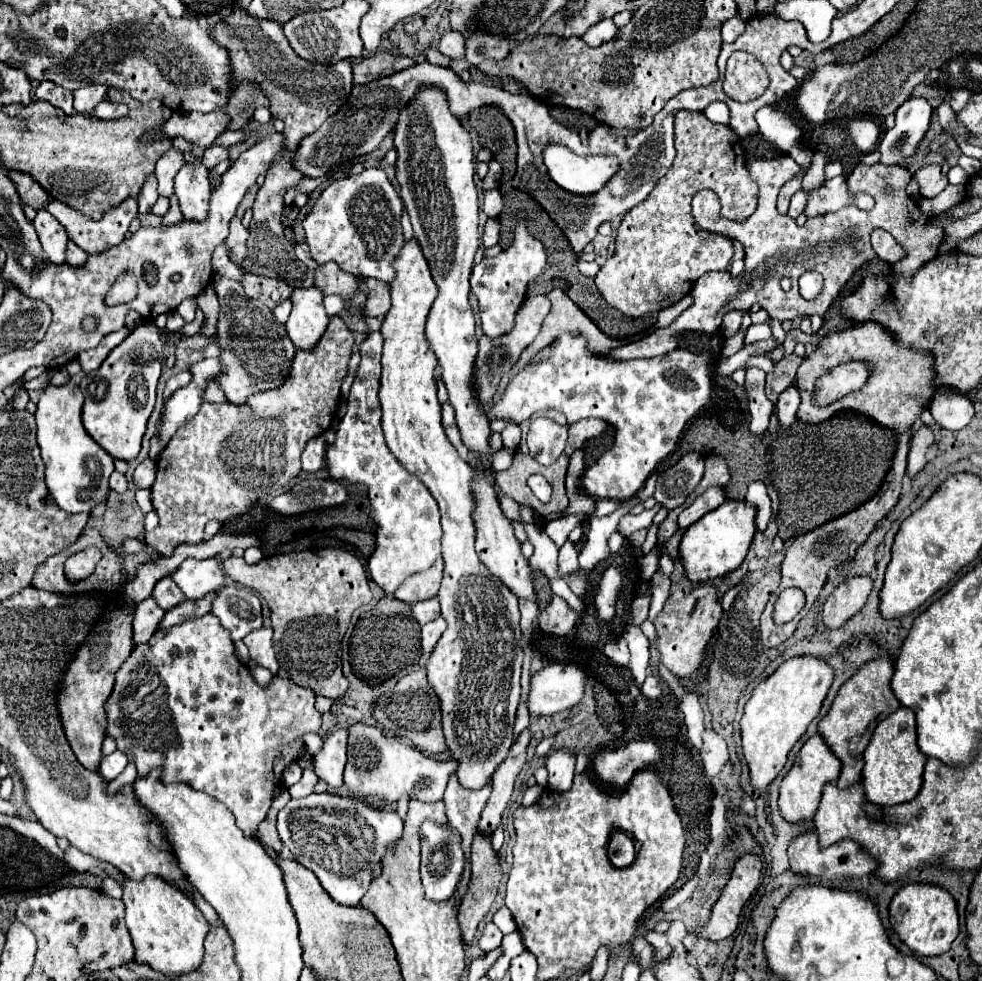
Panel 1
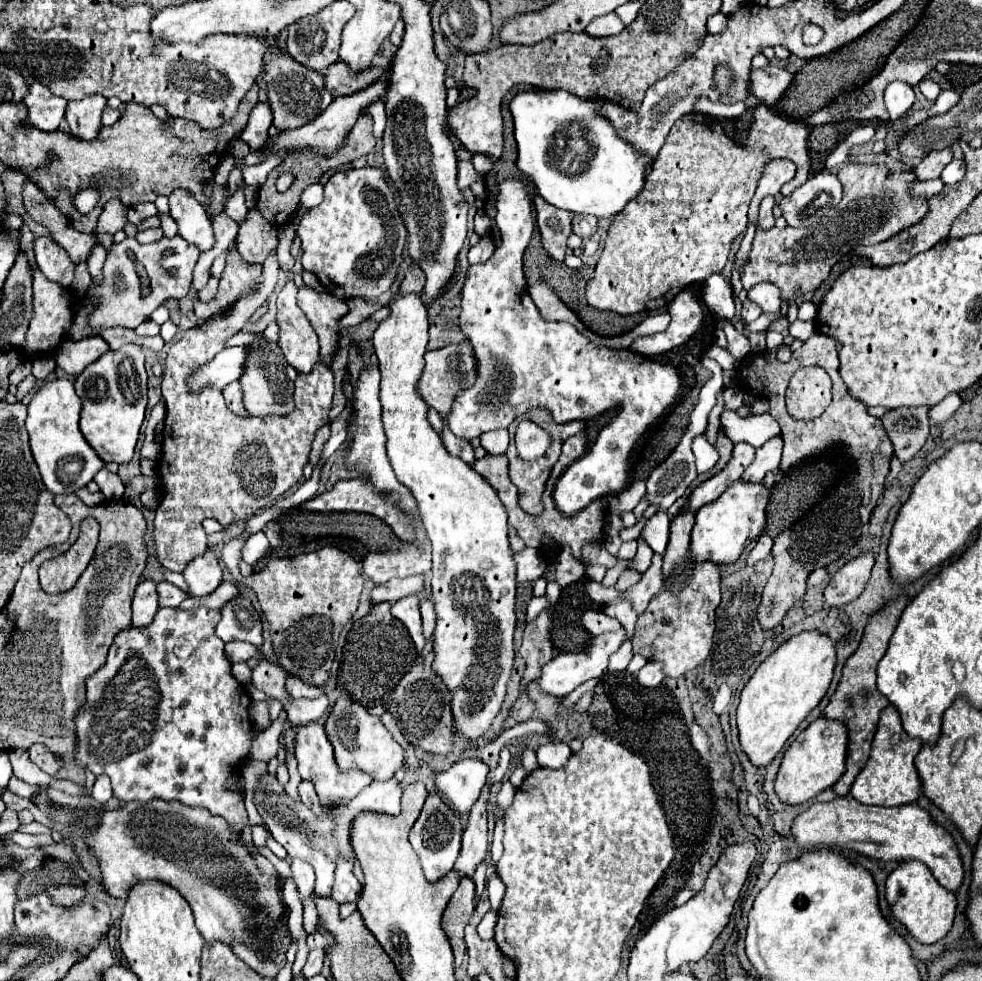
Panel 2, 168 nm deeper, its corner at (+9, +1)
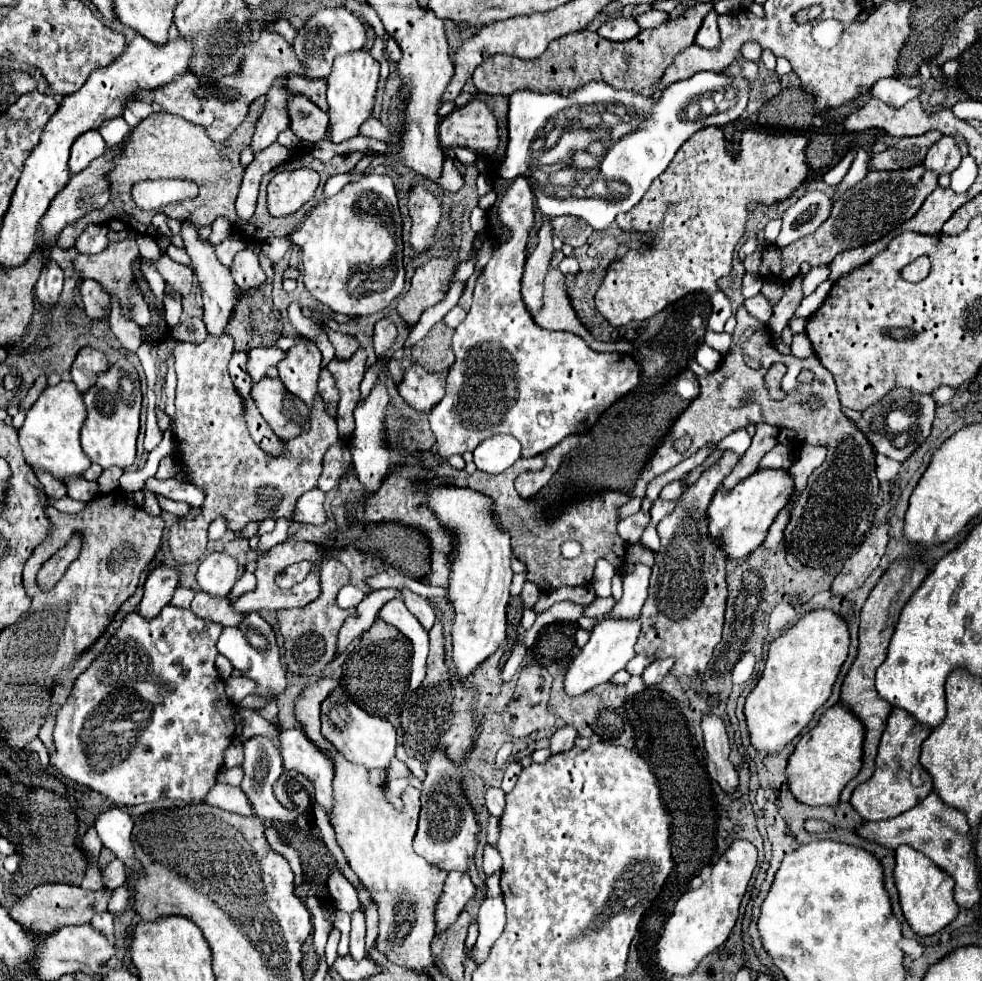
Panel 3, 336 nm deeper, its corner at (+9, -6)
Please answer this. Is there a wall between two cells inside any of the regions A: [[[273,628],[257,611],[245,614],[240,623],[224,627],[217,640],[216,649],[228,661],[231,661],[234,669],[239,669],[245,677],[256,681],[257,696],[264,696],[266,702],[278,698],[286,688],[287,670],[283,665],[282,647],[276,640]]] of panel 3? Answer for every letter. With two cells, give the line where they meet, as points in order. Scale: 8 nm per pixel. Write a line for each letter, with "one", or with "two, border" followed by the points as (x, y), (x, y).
A: one

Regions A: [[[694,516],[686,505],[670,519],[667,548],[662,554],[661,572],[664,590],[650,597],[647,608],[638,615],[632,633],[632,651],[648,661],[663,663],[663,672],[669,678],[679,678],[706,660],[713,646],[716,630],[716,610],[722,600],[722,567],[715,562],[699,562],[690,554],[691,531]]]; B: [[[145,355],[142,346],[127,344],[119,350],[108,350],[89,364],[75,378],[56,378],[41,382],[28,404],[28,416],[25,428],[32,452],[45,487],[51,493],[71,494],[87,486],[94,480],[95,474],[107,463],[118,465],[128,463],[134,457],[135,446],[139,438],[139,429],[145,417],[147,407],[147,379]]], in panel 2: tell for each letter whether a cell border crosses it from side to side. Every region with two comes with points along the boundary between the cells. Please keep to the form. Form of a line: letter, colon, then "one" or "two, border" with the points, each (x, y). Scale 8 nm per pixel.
A: one
B: two, border (73, 378), (73, 386), (81, 402), (79, 412), (80, 432), (104, 464)

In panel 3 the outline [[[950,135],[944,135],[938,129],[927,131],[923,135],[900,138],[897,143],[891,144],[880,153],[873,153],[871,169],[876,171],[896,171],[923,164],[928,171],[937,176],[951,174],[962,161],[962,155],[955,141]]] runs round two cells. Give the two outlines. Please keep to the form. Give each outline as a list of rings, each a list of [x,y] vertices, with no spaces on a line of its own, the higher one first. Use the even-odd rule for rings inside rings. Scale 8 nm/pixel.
[[[938,129],[923,135],[900,138],[880,153],[873,153],[871,169],[876,171],[896,171],[923,164],[931,146],[939,142],[944,134]]]
[[[944,135],[939,142],[931,146],[923,161],[924,167],[937,176],[951,174],[957,169],[961,164],[962,155],[955,140],[950,135]]]

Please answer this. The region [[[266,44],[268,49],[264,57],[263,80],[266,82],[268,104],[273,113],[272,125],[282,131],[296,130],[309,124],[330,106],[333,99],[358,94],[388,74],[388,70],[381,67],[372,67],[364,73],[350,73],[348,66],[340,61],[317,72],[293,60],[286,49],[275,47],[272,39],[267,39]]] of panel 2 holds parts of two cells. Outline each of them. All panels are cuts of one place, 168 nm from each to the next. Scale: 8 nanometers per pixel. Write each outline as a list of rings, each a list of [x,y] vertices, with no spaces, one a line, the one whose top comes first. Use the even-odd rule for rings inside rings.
[[[267,39],[268,49],[264,57],[263,80],[266,82],[268,104],[273,113],[273,123],[282,131],[296,130],[318,118],[328,108],[334,98],[324,90],[321,72],[310,70],[287,54],[286,49],[275,47],[272,39]]]
[[[334,62],[328,68],[321,71],[324,78],[324,90],[332,98],[337,99],[367,89],[371,84],[378,82],[382,77],[387,76],[388,70],[381,67],[372,67],[364,73],[350,73],[344,62]]]

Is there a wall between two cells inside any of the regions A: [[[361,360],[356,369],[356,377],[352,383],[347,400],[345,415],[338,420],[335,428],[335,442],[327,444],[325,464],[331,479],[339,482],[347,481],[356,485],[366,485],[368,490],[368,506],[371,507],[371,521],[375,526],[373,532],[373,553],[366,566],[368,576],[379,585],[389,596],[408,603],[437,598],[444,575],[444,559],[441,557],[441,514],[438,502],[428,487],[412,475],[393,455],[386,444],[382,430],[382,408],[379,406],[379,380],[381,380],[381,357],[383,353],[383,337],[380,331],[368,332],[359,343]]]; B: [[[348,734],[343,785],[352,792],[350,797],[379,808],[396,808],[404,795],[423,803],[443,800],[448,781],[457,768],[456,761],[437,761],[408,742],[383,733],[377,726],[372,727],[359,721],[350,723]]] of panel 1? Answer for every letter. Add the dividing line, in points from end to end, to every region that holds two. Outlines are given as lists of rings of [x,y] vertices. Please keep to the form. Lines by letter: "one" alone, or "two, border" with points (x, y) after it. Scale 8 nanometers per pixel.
A: two, border (440, 556), (428, 568), (410, 574), (395, 589), (392, 593), (393, 595)
B: one

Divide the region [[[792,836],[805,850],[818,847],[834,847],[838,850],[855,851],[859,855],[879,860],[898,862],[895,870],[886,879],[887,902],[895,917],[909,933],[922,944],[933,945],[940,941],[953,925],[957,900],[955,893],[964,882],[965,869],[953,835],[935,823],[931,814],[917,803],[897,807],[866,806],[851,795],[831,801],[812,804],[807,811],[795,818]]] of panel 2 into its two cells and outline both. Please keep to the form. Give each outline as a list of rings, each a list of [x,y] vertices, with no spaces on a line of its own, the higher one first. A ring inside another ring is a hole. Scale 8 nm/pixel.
[[[851,795],[815,803],[795,818],[792,836],[805,850],[834,847],[885,861],[919,860],[948,892],[957,892],[964,882],[965,869],[953,835],[935,823],[931,814],[917,803],[897,807],[866,806]]]
[[[914,859],[898,862],[886,879],[886,893],[892,916],[922,944],[933,945],[951,930],[958,907],[955,893],[943,889],[925,863]]]

